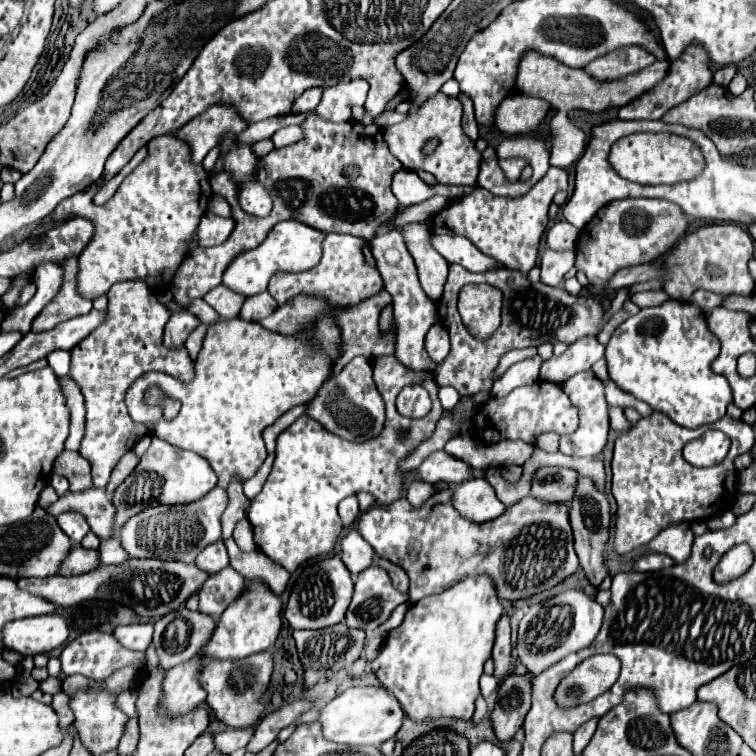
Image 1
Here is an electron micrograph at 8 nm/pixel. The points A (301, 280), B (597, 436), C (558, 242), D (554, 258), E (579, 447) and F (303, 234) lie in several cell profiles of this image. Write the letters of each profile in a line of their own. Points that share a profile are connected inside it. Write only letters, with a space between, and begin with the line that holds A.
A
B E
C
D
F

